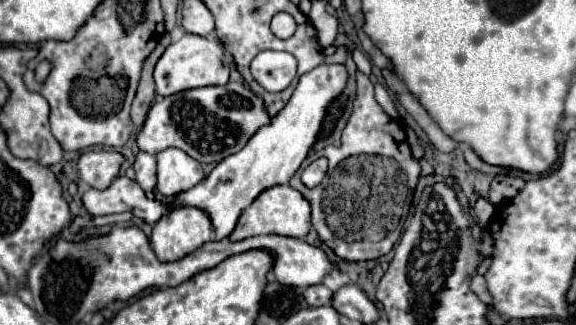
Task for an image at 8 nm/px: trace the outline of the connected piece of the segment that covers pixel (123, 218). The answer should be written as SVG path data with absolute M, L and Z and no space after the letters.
M120 212L120 214L112 214L112 216L92 218L90 224L96 224L96 226L102 226L102 224L128 224L130 220L132 220L132 214L130 212Z

